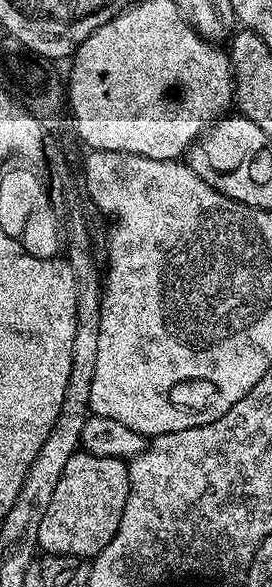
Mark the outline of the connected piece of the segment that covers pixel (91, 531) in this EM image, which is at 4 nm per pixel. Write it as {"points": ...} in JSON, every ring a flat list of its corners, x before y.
{"points":[[76,451,69,463,65,463,65,471,61,471,61,483,57,483,57,491,53,491,53,499,41,519,38,548,44,554,56,557,95,558,111,542,121,523,125,499,129,499,127,467,128,462,122,457,98,457,86,451]]}

